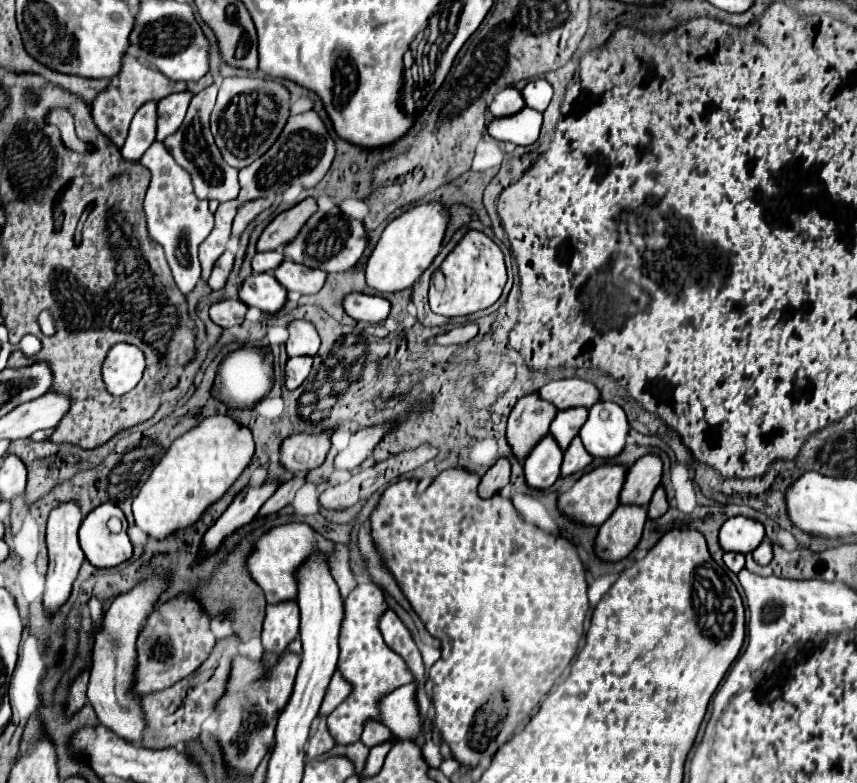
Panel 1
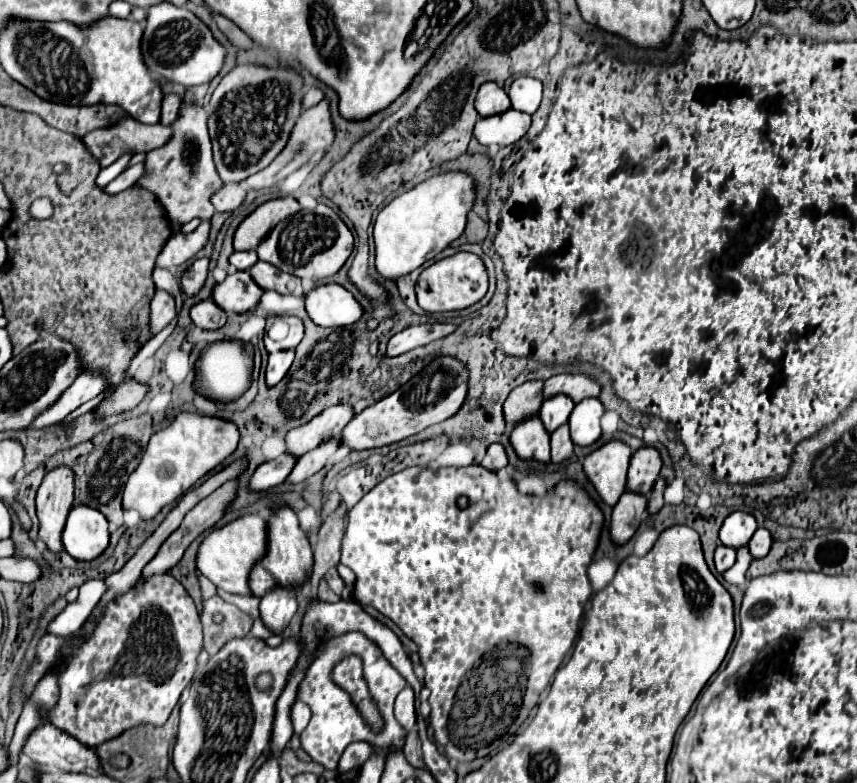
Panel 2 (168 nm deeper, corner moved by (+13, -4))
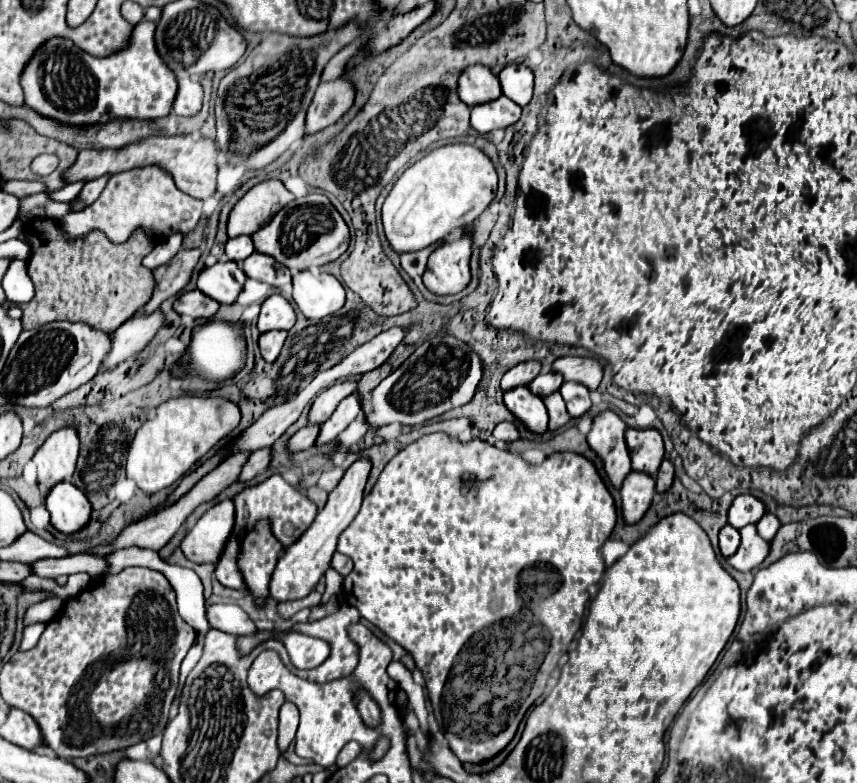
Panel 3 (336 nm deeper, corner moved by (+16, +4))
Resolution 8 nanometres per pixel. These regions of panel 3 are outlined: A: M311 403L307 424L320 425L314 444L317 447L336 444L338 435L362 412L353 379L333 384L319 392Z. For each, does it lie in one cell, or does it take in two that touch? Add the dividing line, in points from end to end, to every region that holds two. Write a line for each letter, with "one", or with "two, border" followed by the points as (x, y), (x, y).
A: two, border (356, 392), (353, 391), (345, 397), (321, 425)

